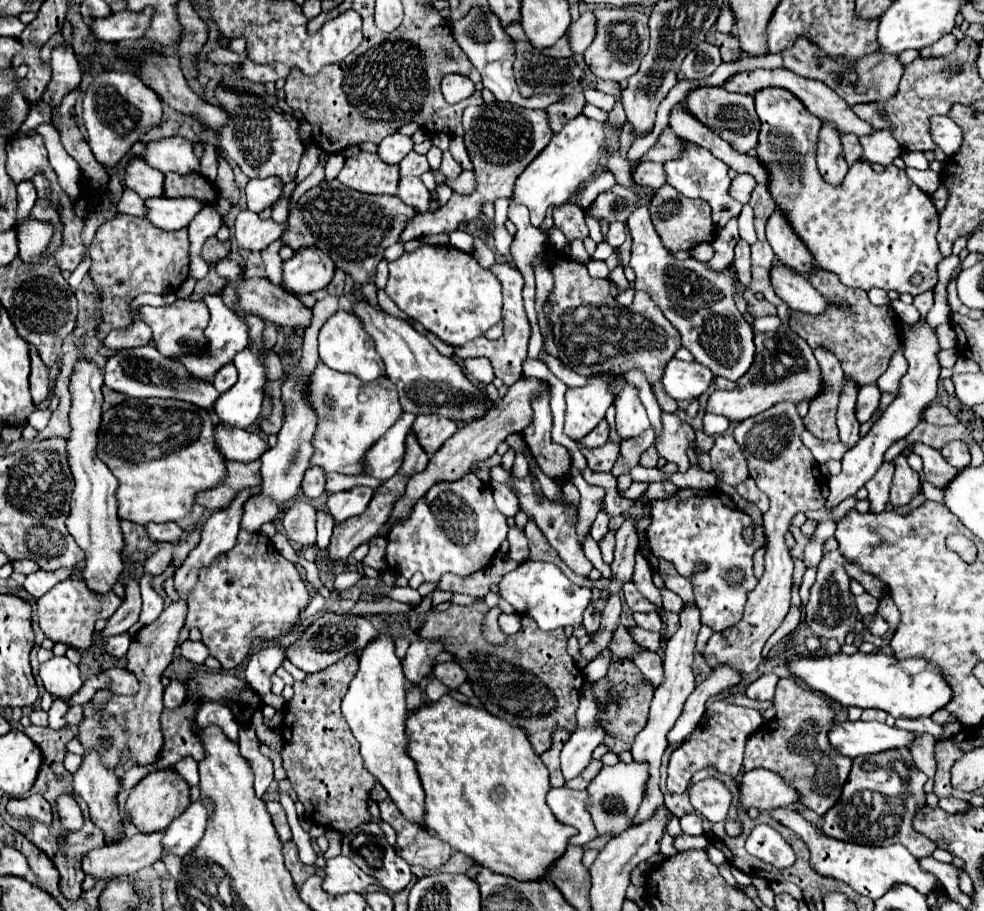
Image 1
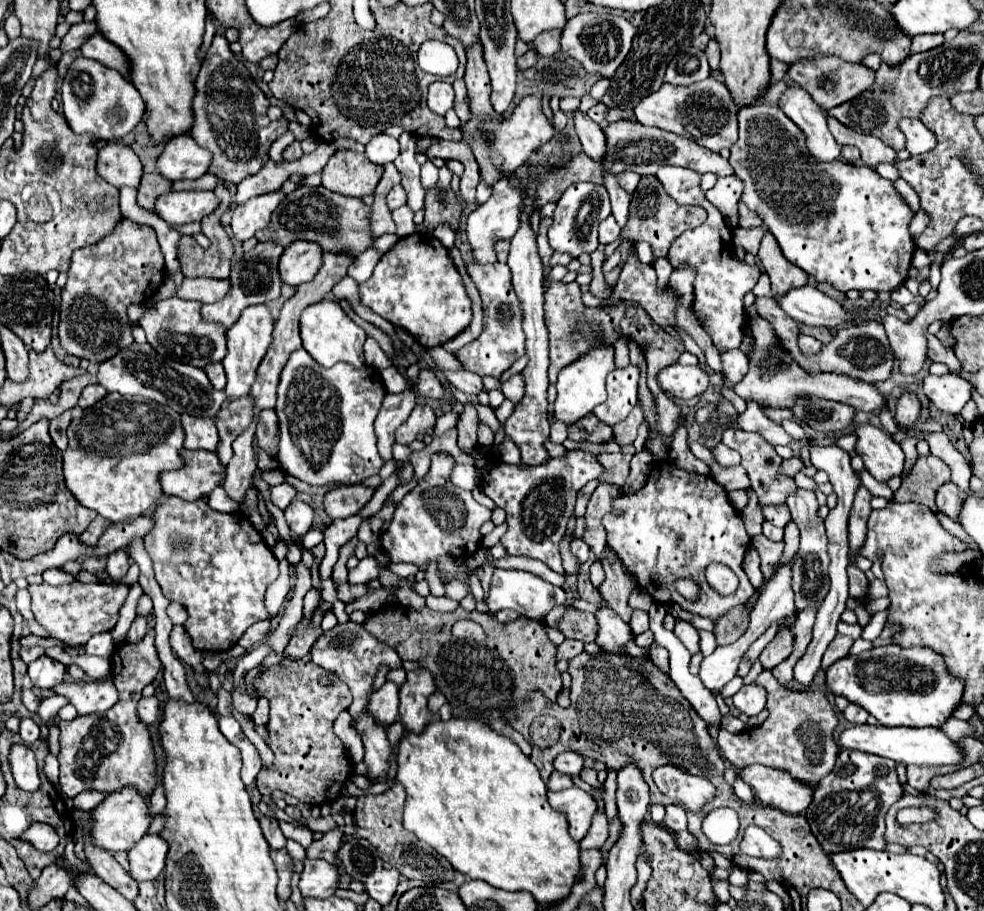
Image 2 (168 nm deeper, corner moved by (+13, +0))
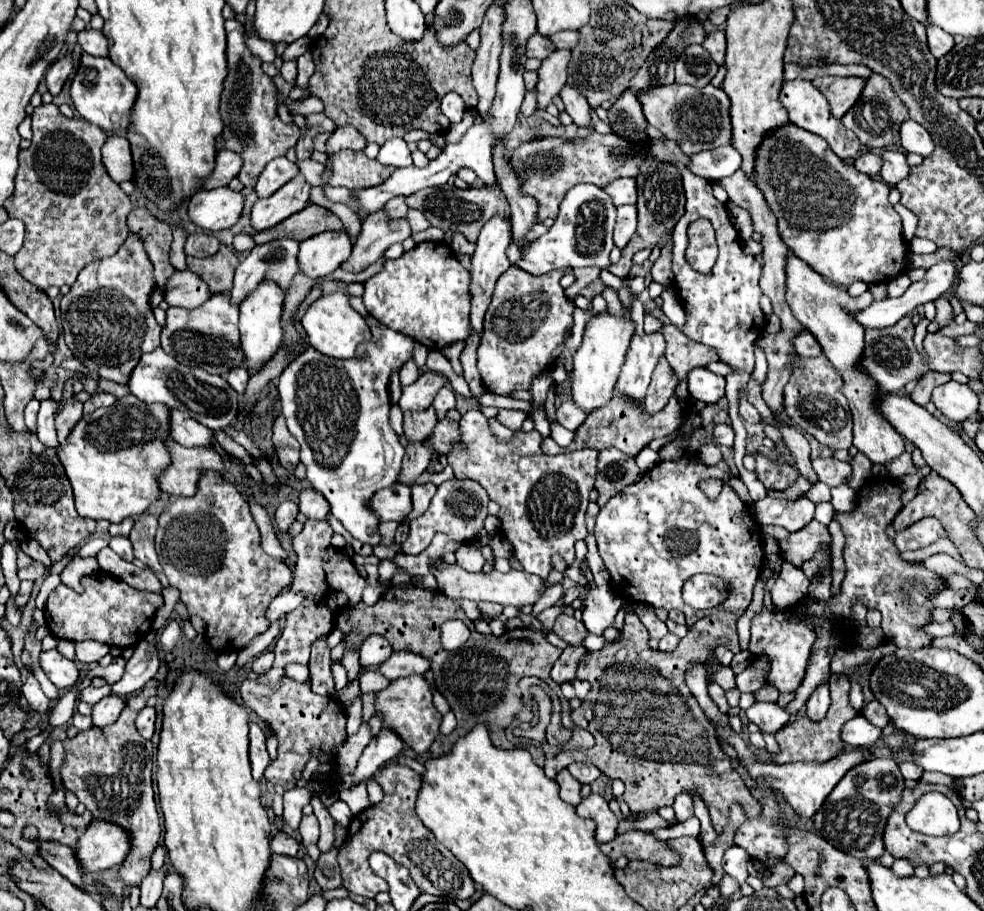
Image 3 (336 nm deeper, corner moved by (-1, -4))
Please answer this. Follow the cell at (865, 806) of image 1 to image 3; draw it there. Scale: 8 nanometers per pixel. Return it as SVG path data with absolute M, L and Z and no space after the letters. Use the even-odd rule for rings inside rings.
M872 757L852 767L840 779L840 783L828 795L820 811L814 815L814 827L828 843L844 851L846 855L852 855L860 861L880 859L886 853L882 829L886 827L886 821L896 809L896 805L902 801L902 793L904 777L898 763L894 759Z

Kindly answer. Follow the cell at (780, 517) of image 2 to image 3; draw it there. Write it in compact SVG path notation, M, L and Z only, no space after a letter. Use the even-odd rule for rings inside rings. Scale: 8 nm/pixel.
M768 495L752 503L750 511L760 525L780 525L786 527L788 531L800 531L814 517L814 503L804 497L796 501L788 501Z

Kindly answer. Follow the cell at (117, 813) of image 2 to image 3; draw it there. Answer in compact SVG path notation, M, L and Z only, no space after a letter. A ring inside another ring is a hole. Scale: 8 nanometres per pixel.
M96 819L80 835L76 851L84 863L84 871L104 871L124 863L132 847L130 833L118 823Z

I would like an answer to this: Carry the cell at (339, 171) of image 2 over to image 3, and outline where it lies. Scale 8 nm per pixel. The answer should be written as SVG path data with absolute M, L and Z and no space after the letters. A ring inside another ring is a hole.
M344 149L332 155L334 173L330 185L348 187L350 191L368 189L384 183L392 175L392 167L382 165L376 159L368 159L362 151Z

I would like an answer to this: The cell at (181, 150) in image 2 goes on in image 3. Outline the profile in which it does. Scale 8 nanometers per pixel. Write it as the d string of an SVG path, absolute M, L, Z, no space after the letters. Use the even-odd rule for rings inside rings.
M228 149L216 151L214 169L212 169L212 173L202 181L202 187L204 187L204 189L216 189L216 187L228 185L228 181L238 175L240 167L242 167L240 155L236 155L234 151L228 151Z

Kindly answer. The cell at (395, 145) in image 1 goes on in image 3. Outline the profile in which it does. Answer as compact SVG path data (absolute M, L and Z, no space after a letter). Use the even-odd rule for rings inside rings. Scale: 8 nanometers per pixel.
M396 137L396 139L388 139L378 153L378 161L382 165L392 165L392 167L408 167L412 165L412 153L406 145L404 139Z

